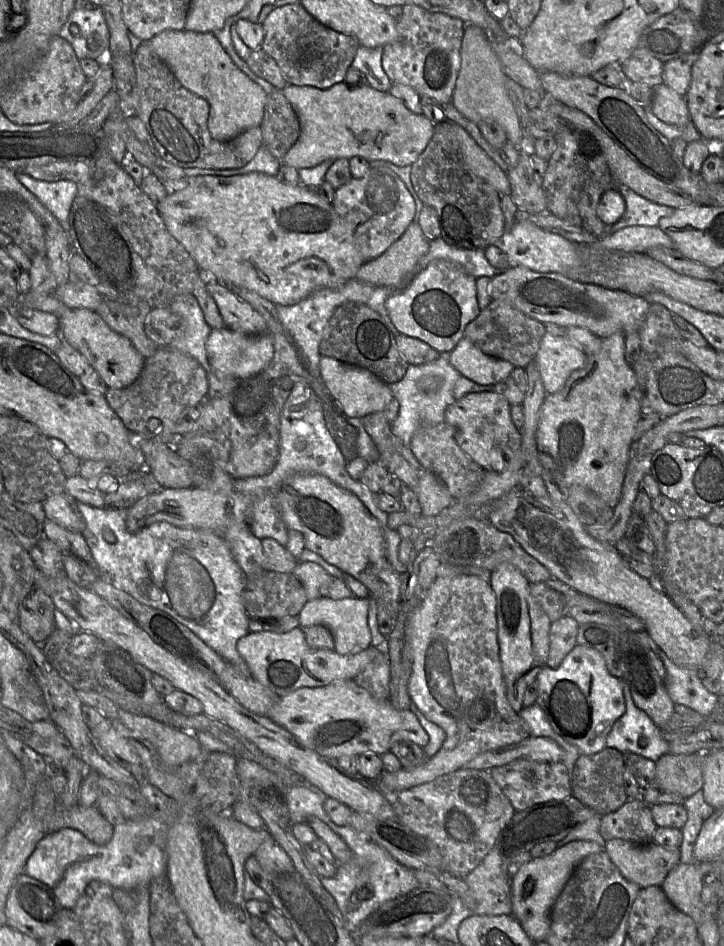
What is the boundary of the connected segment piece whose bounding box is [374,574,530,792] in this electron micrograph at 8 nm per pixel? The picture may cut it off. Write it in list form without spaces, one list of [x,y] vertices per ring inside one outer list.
[[[472,574],[437,576],[420,606],[408,620],[405,636],[413,653],[408,693],[415,706],[446,733],[436,755],[423,764],[398,772],[383,772],[374,782],[383,790],[408,790],[452,773],[478,754],[515,745],[530,737],[530,728],[510,706],[506,696],[497,636],[496,597],[491,585]]]

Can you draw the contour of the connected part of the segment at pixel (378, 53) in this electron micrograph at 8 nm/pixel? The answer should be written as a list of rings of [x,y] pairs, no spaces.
[[[359,46],[351,67],[361,71],[372,88],[380,92],[389,92],[392,81],[383,69],[382,53],[382,47]]]

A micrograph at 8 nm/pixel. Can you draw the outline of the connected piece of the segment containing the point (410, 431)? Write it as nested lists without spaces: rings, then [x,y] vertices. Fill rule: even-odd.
[[[442,352],[436,360],[430,363],[410,364],[405,376],[400,381],[388,384],[394,397],[399,402],[399,413],[391,423],[391,430],[404,446],[409,447],[411,439],[419,427],[433,426],[444,422],[446,410],[456,401],[454,386],[461,374],[450,363],[449,356],[449,352]],[[425,375],[434,375],[440,379],[440,389],[438,391],[425,393],[418,390],[417,380]]]

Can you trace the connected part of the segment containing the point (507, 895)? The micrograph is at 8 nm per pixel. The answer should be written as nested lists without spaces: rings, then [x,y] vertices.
[[[575,797],[541,803],[515,812],[490,852],[464,879],[468,890],[462,899],[471,914],[487,916],[512,914],[510,863],[513,858],[523,852],[530,852],[540,843],[561,841],[568,833],[578,829],[594,815],[598,814]]]

